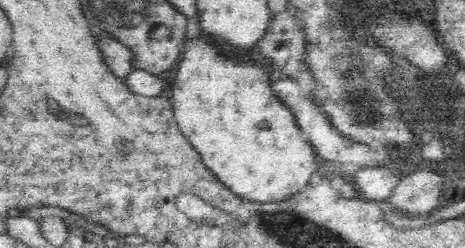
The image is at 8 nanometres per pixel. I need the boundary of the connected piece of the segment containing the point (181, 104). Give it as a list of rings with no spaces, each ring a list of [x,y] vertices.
[[[203,35],[185,42],[185,51],[177,65],[177,79],[171,87],[171,101],[175,120],[179,123],[178,128],[201,155],[203,163],[229,191],[257,203],[285,201],[307,185],[311,175],[317,171],[320,159],[315,159],[313,147],[301,137],[301,131],[295,127],[295,117],[291,117],[291,111],[271,91],[269,81],[276,76],[274,71],[260,58],[237,61],[221,55],[219,48],[220,46]]]

